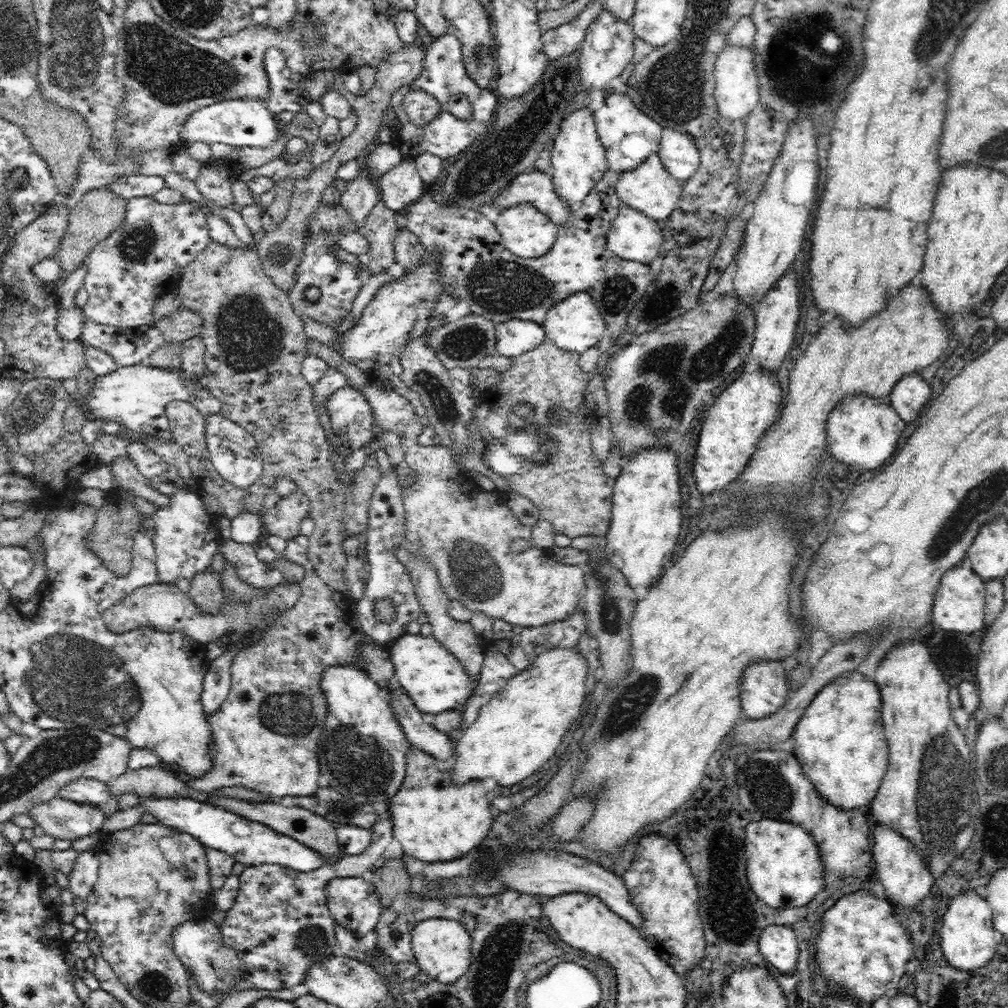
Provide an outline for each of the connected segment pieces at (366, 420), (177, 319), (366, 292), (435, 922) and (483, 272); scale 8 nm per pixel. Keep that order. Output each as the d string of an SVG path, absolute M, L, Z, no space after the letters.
M350 385L340 388L328 398L329 414L334 436L334 450L345 459L354 449L370 445L378 436L372 407L362 390Z
M182 307L152 324L163 334L164 340L182 344L185 340L199 336L202 330L202 317L193 310Z
M385 269L382 273L377 275L370 275L368 280L364 282L361 287L360 292L354 301L353 308L350 310L350 316L346 316L348 320L344 319L344 322L338 327L336 327L337 332L345 332L346 330L352 328L352 326L358 322L362 311L368 306L368 304L374 299L379 288L385 286L396 280L393 275L390 274L390 269Z
M448 917L427 918L416 925L411 935L415 960L433 980L455 984L471 966L472 937L462 923Z
M608 169L604 176L594 185L586 195L580 208L572 212L569 224L558 226L557 240L550 252L540 258L520 258L509 252L497 232L496 225L486 216L475 209L460 208L459 206L444 206L428 193L420 196L414 204L410 204L402 211L407 228L421 241L428 254L438 263L438 271L442 273L441 280L446 285L448 295L455 301L468 304L471 314L483 316L494 324L512 319L534 321L542 324L548 309L558 304L560 300L568 298L574 292L589 292L599 280L605 276L605 266L613 253L607 246L607 234L612 222L616 219L622 205L621 198L615 190L620 173Z

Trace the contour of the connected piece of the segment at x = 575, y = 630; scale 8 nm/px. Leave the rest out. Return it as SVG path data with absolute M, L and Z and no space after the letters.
M578 608L572 616L564 620L554 620L533 628L532 626L517 626L517 624L502 624L499 619L493 622L493 638L490 642L498 646L497 650L508 657L516 672L523 672L532 666L533 660L552 647L575 647L578 639L588 629L584 619L585 612Z

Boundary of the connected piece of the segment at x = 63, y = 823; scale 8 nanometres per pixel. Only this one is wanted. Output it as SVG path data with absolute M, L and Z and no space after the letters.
M60 796L32 805L27 812L37 824L39 833L50 835L55 839L74 841L90 834L99 833L105 816L102 807L90 803L79 803L74 800L66 800Z

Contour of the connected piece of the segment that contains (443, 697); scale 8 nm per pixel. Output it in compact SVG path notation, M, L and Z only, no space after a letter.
M410 634L400 636L391 647L390 658L395 668L395 676L402 690L412 697L415 705L425 714L438 715L466 705L474 694L477 681L462 665L462 661L450 653L431 634Z

